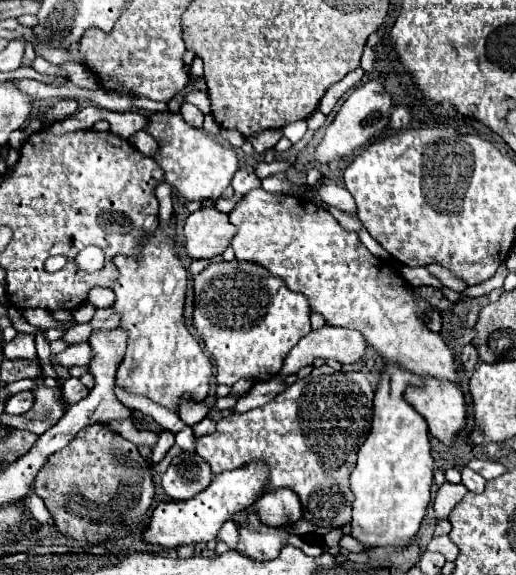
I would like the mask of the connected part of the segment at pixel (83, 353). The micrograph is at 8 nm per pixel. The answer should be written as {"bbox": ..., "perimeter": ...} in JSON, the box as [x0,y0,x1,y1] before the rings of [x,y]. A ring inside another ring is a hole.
{"bbox":[57,344,89,368],"perimeter":[[[77,344],[77,346],[67,346],[61,354],[57,354],[57,364],[65,366],[65,368],[71,368],[75,364],[79,366],[87,366],[89,364],[89,344]]]}

